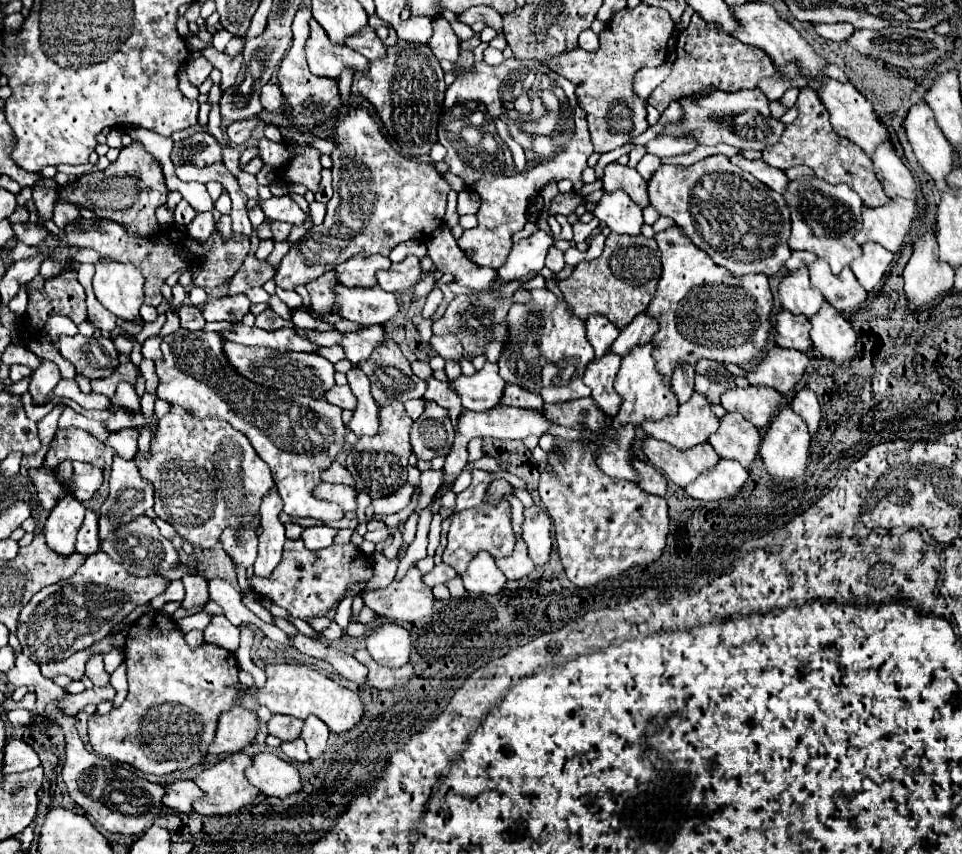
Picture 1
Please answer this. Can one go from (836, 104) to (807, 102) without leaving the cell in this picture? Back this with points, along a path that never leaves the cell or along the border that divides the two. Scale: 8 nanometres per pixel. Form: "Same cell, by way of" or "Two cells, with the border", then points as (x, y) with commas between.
Two cells, with the border (818, 92), (818, 97), (829, 111), (833, 130), (839, 136), (848, 138), (851, 142), (857, 144), (867, 156), (872, 157)

